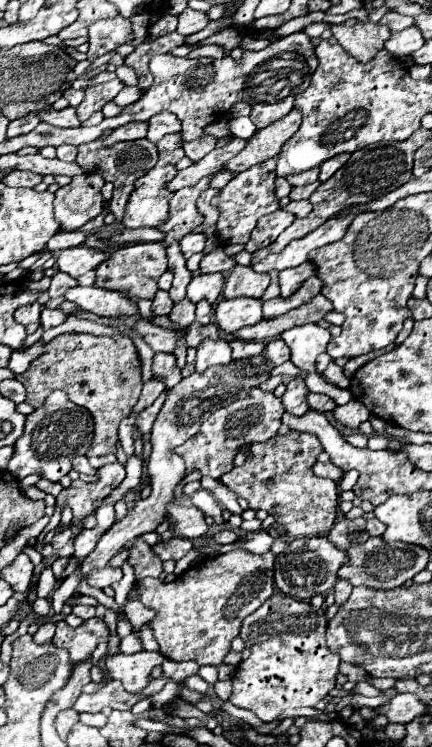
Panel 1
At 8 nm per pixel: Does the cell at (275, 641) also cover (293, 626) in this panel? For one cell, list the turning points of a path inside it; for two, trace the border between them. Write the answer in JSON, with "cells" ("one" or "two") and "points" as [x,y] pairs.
{"cells":"one","points":[[280,628]]}

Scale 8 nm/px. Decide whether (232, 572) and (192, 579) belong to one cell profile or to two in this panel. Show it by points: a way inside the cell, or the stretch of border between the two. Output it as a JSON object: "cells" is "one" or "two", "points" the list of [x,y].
{"cells":"one","points":[[213,587]]}

